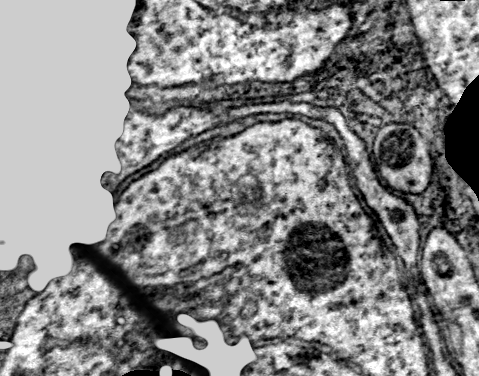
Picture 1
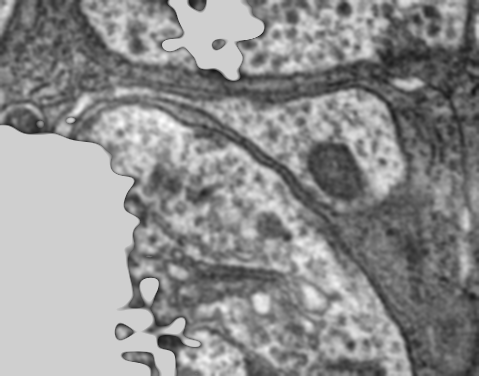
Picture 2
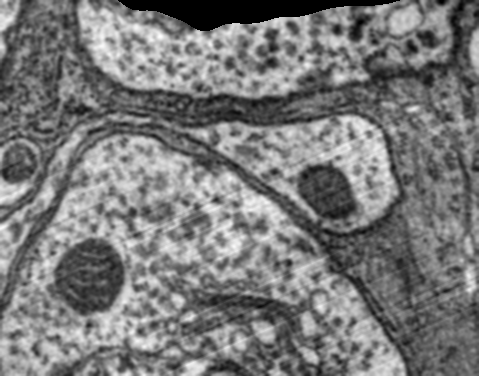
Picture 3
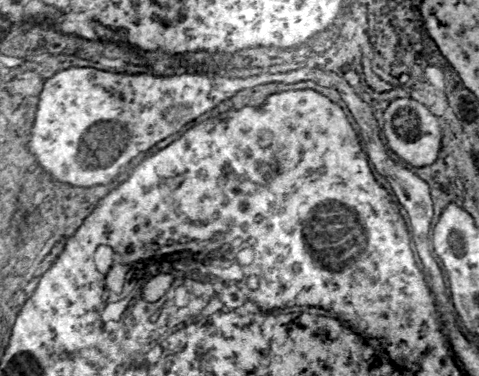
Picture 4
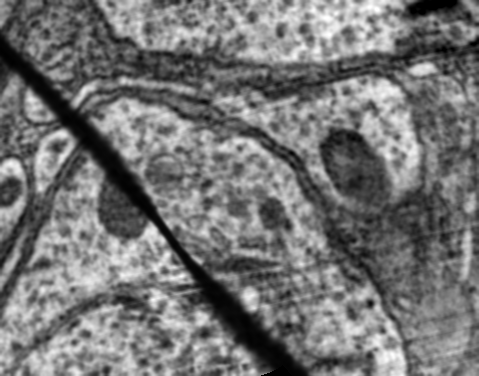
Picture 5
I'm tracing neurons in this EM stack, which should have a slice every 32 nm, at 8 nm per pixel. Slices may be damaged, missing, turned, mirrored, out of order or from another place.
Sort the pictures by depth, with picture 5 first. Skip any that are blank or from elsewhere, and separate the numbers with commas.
5, 1, 2, 3, 4

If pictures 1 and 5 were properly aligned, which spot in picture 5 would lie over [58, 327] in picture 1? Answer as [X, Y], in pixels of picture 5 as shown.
[360, 348]

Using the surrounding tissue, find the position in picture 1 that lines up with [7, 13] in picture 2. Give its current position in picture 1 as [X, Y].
[422, 33]

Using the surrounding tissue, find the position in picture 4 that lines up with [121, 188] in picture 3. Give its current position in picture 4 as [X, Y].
[304, 146]

